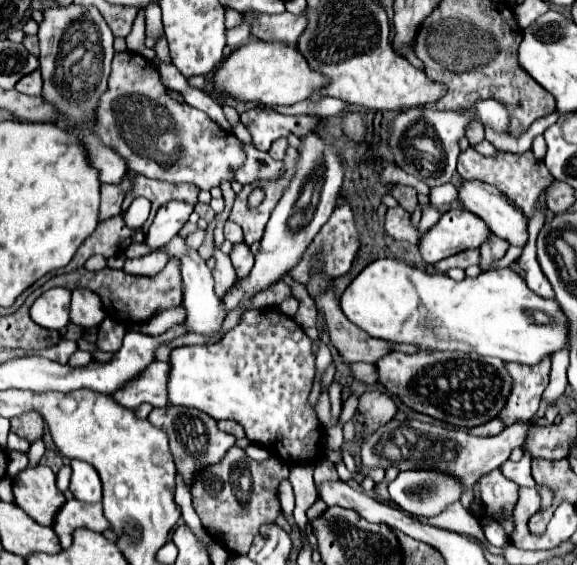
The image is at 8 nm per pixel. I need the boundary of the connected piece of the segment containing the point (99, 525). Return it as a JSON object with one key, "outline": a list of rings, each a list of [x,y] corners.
{"outline":[[[68,500],[56,512],[52,528],[60,540],[60,546],[66,548],[70,546],[74,528],[88,528],[94,532],[104,532],[106,528],[110,528],[110,524],[106,522],[102,514],[102,504],[84,504],[78,500]]]}

